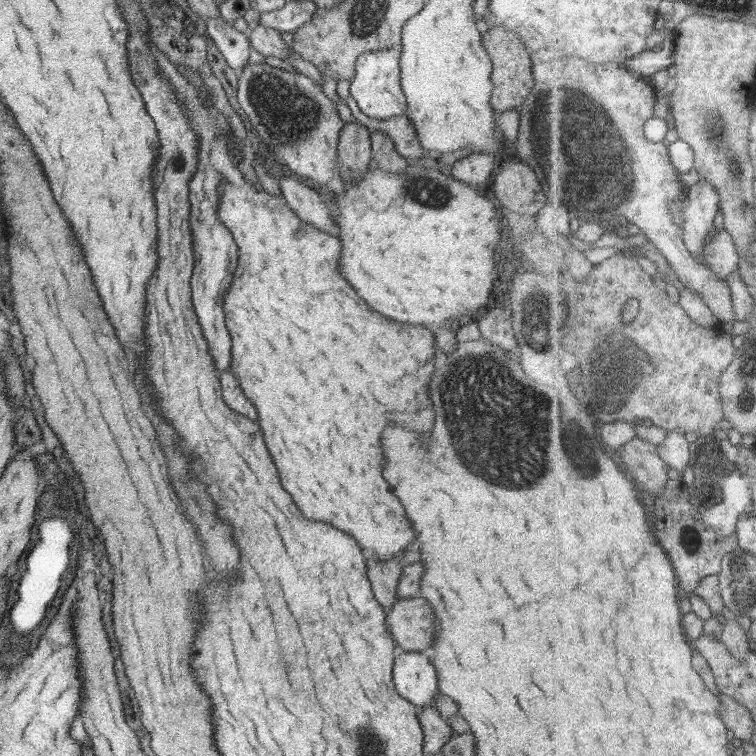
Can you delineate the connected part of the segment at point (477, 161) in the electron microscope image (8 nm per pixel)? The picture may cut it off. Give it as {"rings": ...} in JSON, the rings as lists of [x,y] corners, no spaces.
{"rings":[[[478,152],[455,161],[450,176],[477,190],[484,190],[493,170],[494,155],[487,152]]]}

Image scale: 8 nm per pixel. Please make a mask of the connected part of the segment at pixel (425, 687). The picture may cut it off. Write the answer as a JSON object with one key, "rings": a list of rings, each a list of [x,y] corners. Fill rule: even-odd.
{"rings":[[[406,651],[404,654],[396,656],[393,662],[392,678],[397,693],[419,709],[434,704],[433,698],[439,692],[439,682],[434,665],[427,652]]]}

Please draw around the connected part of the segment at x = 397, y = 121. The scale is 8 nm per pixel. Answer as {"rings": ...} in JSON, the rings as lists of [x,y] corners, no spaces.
{"rings":[[[352,95],[346,100],[352,115],[372,134],[376,131],[386,132],[388,137],[394,142],[396,150],[409,158],[420,158],[424,152],[420,148],[420,142],[416,138],[416,132],[412,128],[412,122],[408,122],[407,113],[390,120],[378,120],[370,118],[362,113],[360,107]]]}

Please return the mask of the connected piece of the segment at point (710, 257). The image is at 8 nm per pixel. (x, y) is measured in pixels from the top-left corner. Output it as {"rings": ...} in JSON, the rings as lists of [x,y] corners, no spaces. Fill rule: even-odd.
{"rings":[[[726,227],[718,231],[711,237],[703,260],[711,265],[720,278],[729,281],[731,274],[741,268],[743,258],[735,236]]]}

